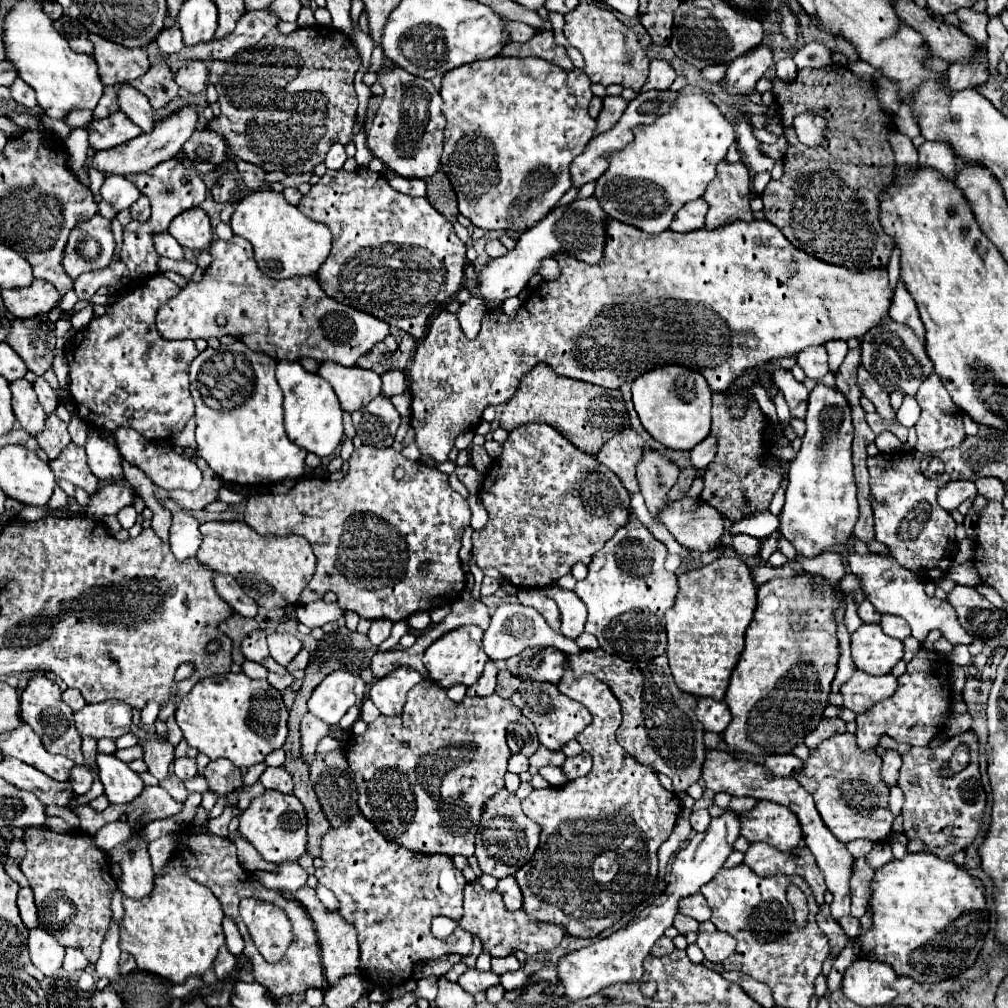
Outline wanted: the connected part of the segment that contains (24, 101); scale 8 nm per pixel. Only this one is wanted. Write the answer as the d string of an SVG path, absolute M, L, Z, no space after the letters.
M16 79L16 81L10 85L10 91L12 91L12 99L18 101L20 105L24 105L24 107L36 107L34 91L32 91L22 79Z

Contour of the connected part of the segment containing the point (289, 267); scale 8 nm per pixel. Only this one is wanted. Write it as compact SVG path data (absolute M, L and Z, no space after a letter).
M264 189L248 193L234 209L230 227L234 235L248 239L254 247L254 259L264 275L272 279L290 279L302 275L316 275L326 257L330 255L332 235L322 223L314 223L290 205L282 193Z

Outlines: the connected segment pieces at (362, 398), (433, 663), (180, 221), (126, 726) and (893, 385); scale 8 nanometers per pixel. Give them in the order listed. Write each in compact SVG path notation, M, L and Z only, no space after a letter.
M322 361L318 375L332 385L342 409L348 413L368 405L368 401L382 391L380 375L360 367L342 367L334 361Z
M466 625L466 627L458 627L456 631L450 631L446 635L442 635L438 641L434 641L426 653L424 653L424 667L430 673L430 679L434 683L438 683L444 689L450 689L454 685L474 685L474 681L478 681L478 677L482 675L484 663L488 661L486 653L482 653L482 629L474 627L474 625Z
M194 207L180 213L168 227L168 233L182 245L192 251L204 251L212 243L212 227L204 209Z
M104 701L76 711L74 721L82 737L118 739L132 727L132 709L122 701Z
M882 321L878 327L870 329L864 335L862 365L886 391L902 389L906 395L916 393L922 381L934 371L932 361L928 359L924 345L918 341L918 337L914 337L914 333L906 329L906 325L898 325L894 321Z

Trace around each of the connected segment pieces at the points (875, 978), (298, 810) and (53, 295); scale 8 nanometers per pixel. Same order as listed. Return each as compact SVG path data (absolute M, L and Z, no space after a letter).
M858 959L844 971L842 993L860 1007L886 1005L898 995L890 987L894 981L896 973L890 969L890 965Z
M264 791L260 797L240 813L240 833L256 847L256 851L270 863L298 861L306 851L306 811L294 795L280 791Z
M34 279L26 289L4 289L4 305L14 317L34 317L40 313L50 313L60 301L62 295L48 281Z

